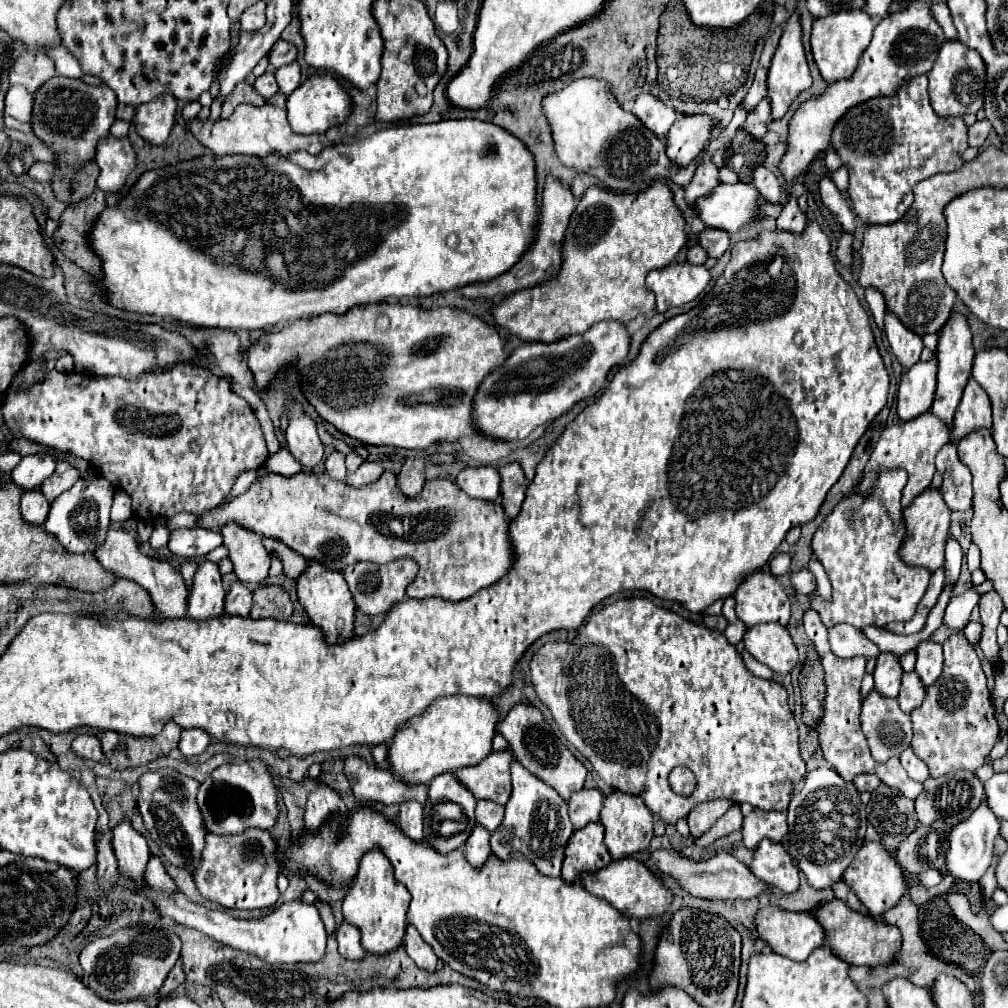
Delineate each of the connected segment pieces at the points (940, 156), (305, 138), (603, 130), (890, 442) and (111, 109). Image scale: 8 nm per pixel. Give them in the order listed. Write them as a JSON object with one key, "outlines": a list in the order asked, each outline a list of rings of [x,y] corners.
{"outlines":[[[[920,75],[908,81],[908,85],[902,85],[892,97],[874,97],[872,101],[864,101],[848,109],[846,117],[840,117],[840,121],[836,121],[830,145],[850,173],[848,195],[858,219],[864,225],[886,225],[904,217],[908,207],[914,203],[912,189],[916,183],[936,173],[962,169],[962,155],[968,149],[968,127],[962,117],[940,117],[932,109],[928,97],[928,77]]],[[[240,105],[232,117],[218,119],[216,123],[204,121],[204,123],[196,123],[190,121],[188,129],[194,133],[196,139],[200,139],[202,145],[206,145],[216,157],[224,157],[224,155],[250,155],[250,157],[266,157],[270,153],[278,153],[278,155],[290,155],[294,151],[308,151],[310,155],[318,155],[326,145],[320,141],[320,135],[296,135],[290,129],[290,123],[286,119],[286,109],[274,107],[274,105],[262,105],[262,107],[254,107],[254,105]]],[[[594,77],[576,79],[562,91],[544,95],[542,113],[550,125],[554,151],[560,163],[578,173],[592,175],[598,187],[626,191],[634,183],[646,179],[670,179],[676,185],[686,187],[696,171],[696,165],[704,163],[704,157],[696,157],[686,169],[672,165],[664,153],[664,143],[648,129],[640,119],[626,111],[616,99],[612,85]]],[[[924,413],[912,421],[902,421],[896,425],[890,425],[882,431],[878,445],[862,473],[862,479],[856,483],[856,489],[860,495],[868,495],[868,491],[872,491],[872,485],[876,483],[876,475],[880,475],[880,471],[888,471],[888,469],[906,469],[908,473],[908,483],[902,489],[902,509],[908,507],[914,497],[918,497],[918,493],[924,493],[924,489],[930,487],[932,477],[934,477],[934,457],[936,453],[950,441],[950,431],[944,429],[944,423],[940,423],[932,413]]],[[[52,77],[34,93],[32,107],[32,133],[54,151],[58,163],[82,169],[88,161],[94,161],[98,141],[110,135],[110,127],[116,121],[116,95],[110,87],[92,87],[80,79]]]]}

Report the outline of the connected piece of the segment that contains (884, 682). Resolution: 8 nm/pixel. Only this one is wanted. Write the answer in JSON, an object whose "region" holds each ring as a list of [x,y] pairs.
{"region":[[[880,653],[876,671],[874,671],[874,683],[876,691],[880,691],[886,697],[898,697],[900,691],[900,677],[904,671],[900,669],[900,657],[894,653]]]}

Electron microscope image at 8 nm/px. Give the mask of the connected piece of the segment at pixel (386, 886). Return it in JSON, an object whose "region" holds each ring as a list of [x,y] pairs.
{"region":[[[378,847],[370,849],[360,859],[358,873],[354,875],[352,885],[346,891],[346,897],[342,903],[344,919],[362,931],[362,947],[368,953],[384,955],[402,945],[402,939],[406,933],[408,905],[410,905],[410,893],[404,885],[400,885],[394,879],[394,869],[390,861],[384,857],[384,853]]]}

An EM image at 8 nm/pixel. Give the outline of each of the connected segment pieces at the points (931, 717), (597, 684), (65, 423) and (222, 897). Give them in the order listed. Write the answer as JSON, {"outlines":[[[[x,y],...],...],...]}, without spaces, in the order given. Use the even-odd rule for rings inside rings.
{"outlines":[[[[964,633],[950,635],[944,645],[944,671],[936,683],[932,683],[926,689],[926,699],[920,705],[920,709],[914,709],[912,715],[912,727],[914,727],[914,739],[912,739],[912,751],[928,765],[930,777],[942,777],[954,771],[976,771],[980,765],[986,763],[986,757],[990,749],[994,747],[998,739],[998,723],[994,717],[994,705],[990,703],[990,693],[986,687],[986,675],[982,671],[982,665],[978,659],[974,659],[974,649]]],[[[646,597],[618,599],[618,601],[598,609],[596,613],[592,613],[572,641],[542,645],[532,657],[530,673],[532,673],[532,683],[534,683],[534,689],[540,697],[540,701],[550,709],[554,721],[558,723],[560,731],[564,733],[564,737],[592,763],[592,767],[596,769],[600,779],[604,783],[608,783],[610,787],[614,787],[616,791],[624,791],[624,793],[632,793],[632,795],[640,797],[644,801],[644,805],[668,825],[676,825],[676,821],[684,819],[692,811],[694,805],[698,805],[702,801],[712,801],[712,799],[728,799],[738,805],[750,803],[752,807],[764,809],[764,811],[786,811],[796,785],[806,775],[806,765],[804,765],[804,761],[800,757],[800,749],[798,749],[798,729],[796,729],[796,721],[792,717],[792,711],[788,707],[786,689],[776,681],[764,681],[764,679],[754,677],[744,667],[742,657],[738,655],[734,645],[728,643],[724,633],[710,631],[690,619],[684,619],[682,615],[678,615],[670,609],[654,605]],[[678,765],[688,767],[696,775],[696,789],[690,795],[676,795],[670,789],[668,775]]],[[[34,359],[30,361],[24,369],[22,369],[22,377],[24,383],[18,389],[10,389],[2,401],[2,415],[6,421],[6,427],[12,435],[20,433],[22,439],[30,439],[38,445],[50,447],[54,451],[62,451],[62,453],[72,453],[76,457],[82,457],[86,461],[90,461],[114,487],[124,489],[130,497],[132,497],[132,507],[134,513],[142,519],[156,519],[156,517],[168,517],[172,519],[174,515],[188,511],[194,515],[206,513],[214,507],[218,507],[226,495],[232,491],[232,485],[236,483],[238,475],[244,471],[252,471],[252,469],[260,469],[264,465],[264,461],[268,459],[268,449],[266,449],[266,441],[262,437],[262,429],[260,423],[252,411],[252,407],[248,405],[248,401],[244,401],[240,395],[236,395],[228,381],[222,377],[216,377],[212,371],[208,369],[196,369],[192,365],[176,365],[174,369],[168,369],[166,373],[154,373],[148,377],[142,377],[138,381],[126,381],[122,377],[88,377],[84,373],[60,373],[60,371],[50,371],[44,373],[44,363],[46,359]]],[[[246,829],[238,835],[208,835],[202,865],[194,873],[200,893],[228,909],[266,909],[278,899],[276,879],[280,875],[280,847],[270,831]]]]}

